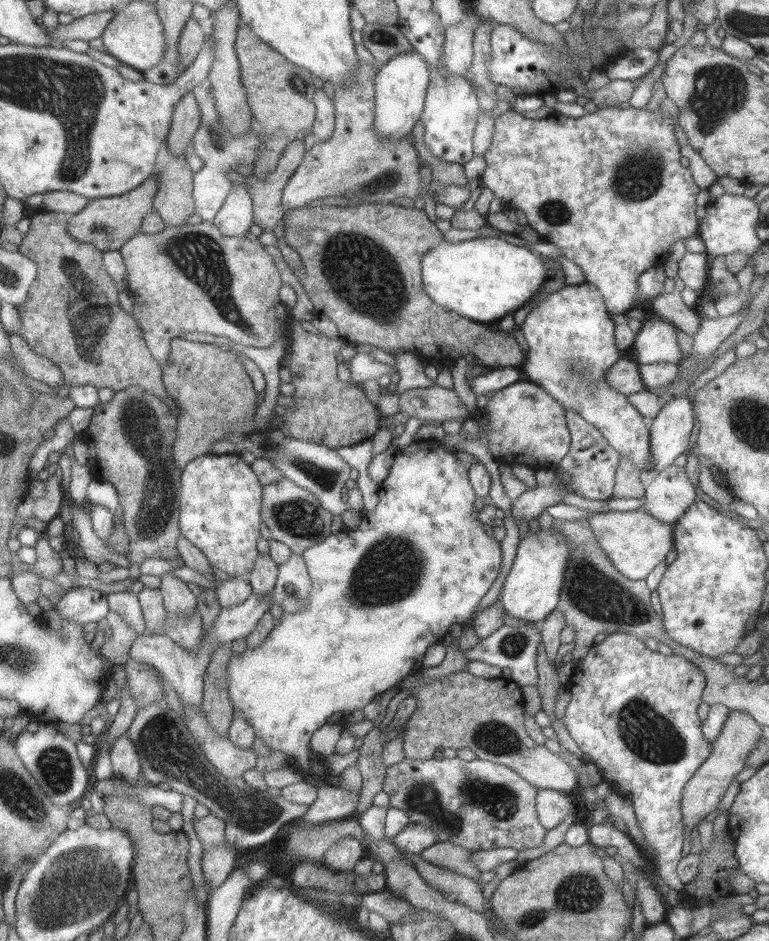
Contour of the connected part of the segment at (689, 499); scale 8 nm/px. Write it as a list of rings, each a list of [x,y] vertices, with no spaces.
[[[674,464],[657,472],[645,482],[642,510],[662,523],[674,526],[697,499],[696,490],[685,467]]]

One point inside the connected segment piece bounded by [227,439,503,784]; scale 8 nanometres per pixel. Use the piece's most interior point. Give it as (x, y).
(382, 593)

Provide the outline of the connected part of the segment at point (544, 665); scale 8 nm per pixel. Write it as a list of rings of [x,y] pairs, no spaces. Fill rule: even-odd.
[[[540,642],[537,648],[536,666],[539,674],[538,691],[541,694],[542,710],[552,718],[552,726],[553,718],[555,716],[554,704],[556,704],[556,694],[558,688],[562,687],[562,684],[558,679],[557,668],[548,658],[545,645],[542,642]]]

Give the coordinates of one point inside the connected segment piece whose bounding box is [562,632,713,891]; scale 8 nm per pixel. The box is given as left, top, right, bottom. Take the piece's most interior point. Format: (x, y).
(648, 753)

